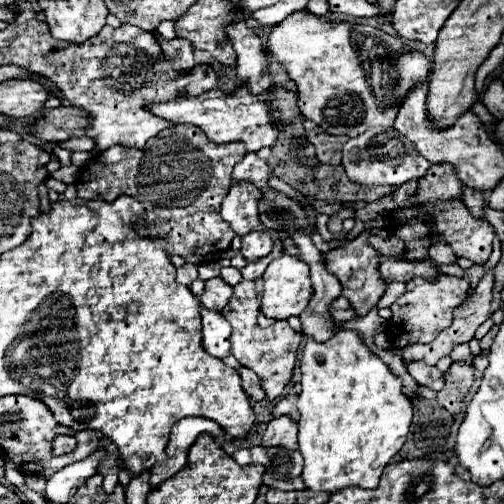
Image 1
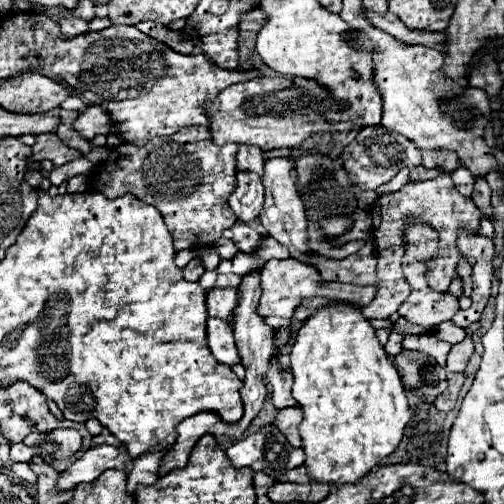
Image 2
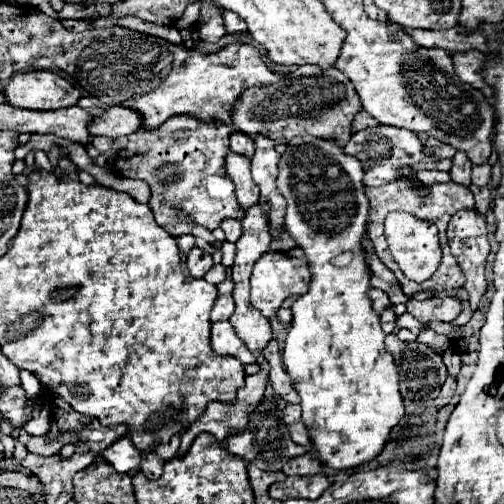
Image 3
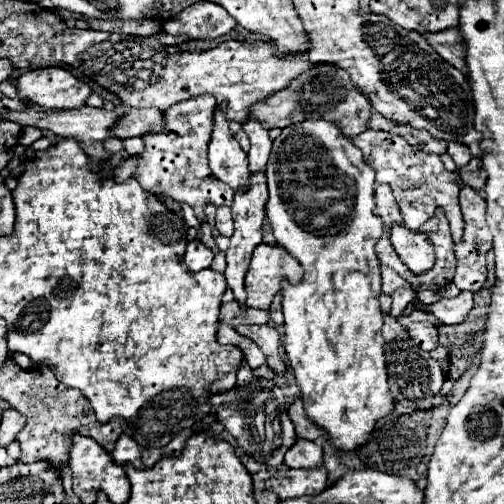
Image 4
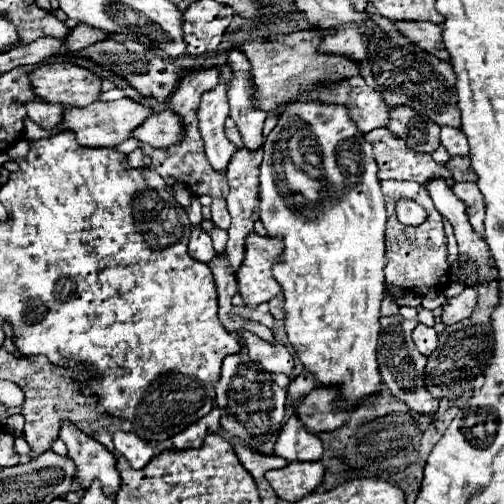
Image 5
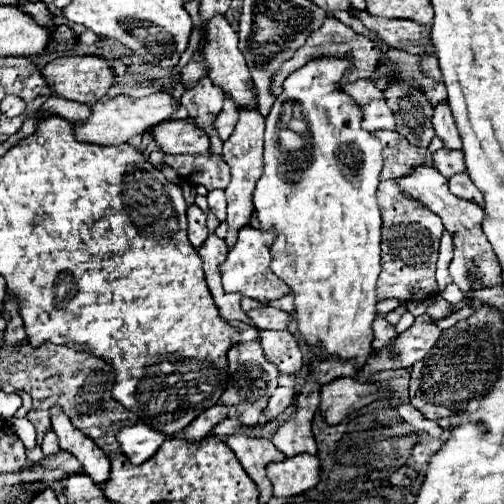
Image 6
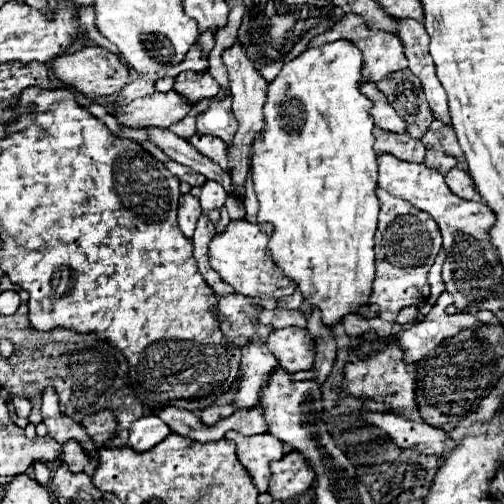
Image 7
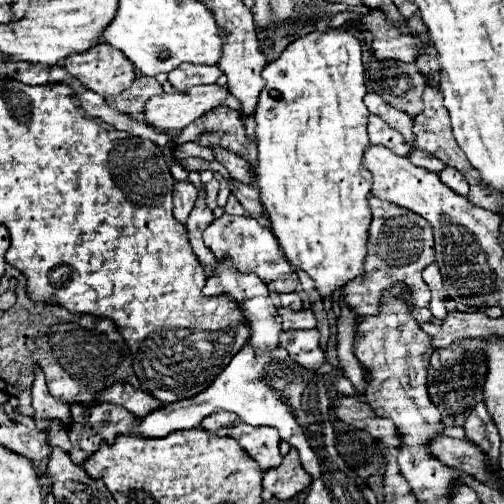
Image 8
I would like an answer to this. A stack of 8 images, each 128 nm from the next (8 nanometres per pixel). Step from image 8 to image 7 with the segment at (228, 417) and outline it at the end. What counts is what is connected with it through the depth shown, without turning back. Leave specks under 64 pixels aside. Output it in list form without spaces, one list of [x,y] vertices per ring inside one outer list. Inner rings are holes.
[[[212,404],[210,408],[206,408],[206,410],[200,412],[200,420],[202,420],[206,426],[212,426],[212,424],[216,424],[218,420],[230,416],[232,412],[234,412],[232,404]]]

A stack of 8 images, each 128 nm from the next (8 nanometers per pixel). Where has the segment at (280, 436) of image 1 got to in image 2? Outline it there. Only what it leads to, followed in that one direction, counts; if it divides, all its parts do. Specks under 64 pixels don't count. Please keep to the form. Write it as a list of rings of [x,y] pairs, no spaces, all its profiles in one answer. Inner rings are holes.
[[[284,408],[274,418],[274,426],[288,438],[288,442],[294,448],[302,446],[302,440],[300,440],[300,434],[298,434],[300,422],[302,422],[302,410],[300,408]]]

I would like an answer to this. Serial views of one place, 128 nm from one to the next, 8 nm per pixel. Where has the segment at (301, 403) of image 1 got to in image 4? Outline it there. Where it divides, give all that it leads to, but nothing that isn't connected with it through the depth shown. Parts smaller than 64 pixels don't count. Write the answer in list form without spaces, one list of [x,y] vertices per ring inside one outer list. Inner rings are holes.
[[[304,120],[296,126],[284,128],[282,134],[274,140],[266,178],[270,190],[266,218],[272,222],[272,230],[278,244],[284,246],[304,268],[302,282],[296,286],[284,282],[282,290],[284,294],[282,310],[286,326],[284,350],[290,360],[290,366],[294,368],[306,416],[328,434],[328,440],[332,442],[334,450],[354,452],[372,438],[376,422],[394,412],[394,398],[388,388],[388,372],[384,360],[384,338],[380,334],[384,314],[380,312],[378,302],[382,290],[380,290],[380,262],[374,244],[382,236],[382,220],[374,216],[374,184],[376,184],[374,172],[364,162],[362,152],[340,132],[340,128],[334,122]],[[330,166],[338,176],[346,178],[330,178]],[[290,196],[296,202],[300,202],[298,212],[302,214],[304,222],[314,214],[316,208],[324,210],[334,200],[344,200],[350,206],[352,218],[348,220],[348,226],[340,228],[336,236],[314,234],[306,230],[306,224],[298,224],[292,214],[286,214],[286,200]]]

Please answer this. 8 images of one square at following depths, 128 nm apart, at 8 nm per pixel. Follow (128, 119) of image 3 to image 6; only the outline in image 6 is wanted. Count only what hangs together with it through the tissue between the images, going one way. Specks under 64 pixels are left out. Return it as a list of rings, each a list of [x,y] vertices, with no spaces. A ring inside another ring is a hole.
[[[164,120],[148,130],[164,154],[210,154],[208,136],[186,120]]]

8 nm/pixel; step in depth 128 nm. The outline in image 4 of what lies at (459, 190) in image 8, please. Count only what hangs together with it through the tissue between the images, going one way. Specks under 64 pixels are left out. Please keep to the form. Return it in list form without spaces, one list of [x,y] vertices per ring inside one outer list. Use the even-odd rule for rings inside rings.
[[[470,186],[460,190],[460,208],[464,216],[464,236],[460,242],[454,244],[454,256],[456,256],[456,276],[454,284],[460,290],[478,292],[482,284],[486,282],[486,252],[492,248],[492,234],[486,224],[486,202],[484,198]]]

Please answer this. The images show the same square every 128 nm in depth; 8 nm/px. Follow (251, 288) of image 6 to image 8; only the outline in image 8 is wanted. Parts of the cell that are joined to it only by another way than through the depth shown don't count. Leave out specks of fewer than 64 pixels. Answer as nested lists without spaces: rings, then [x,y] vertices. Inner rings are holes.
[[[224,214],[222,218],[216,218],[206,230],[204,230],[204,244],[216,260],[224,260],[226,256],[232,260],[232,266],[240,274],[256,274],[270,292],[294,292],[298,286],[298,274],[294,266],[288,264],[278,240],[274,238],[272,230],[262,226],[258,220],[250,216],[230,216]]]

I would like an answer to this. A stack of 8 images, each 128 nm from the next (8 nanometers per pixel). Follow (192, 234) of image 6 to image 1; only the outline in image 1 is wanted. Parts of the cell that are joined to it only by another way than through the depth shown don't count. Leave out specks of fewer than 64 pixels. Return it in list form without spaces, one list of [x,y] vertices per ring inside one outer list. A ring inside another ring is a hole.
[[[184,264],[184,266],[178,268],[178,274],[176,274],[176,282],[178,282],[178,284],[190,286],[196,278],[198,278],[198,268],[196,268],[196,264]]]

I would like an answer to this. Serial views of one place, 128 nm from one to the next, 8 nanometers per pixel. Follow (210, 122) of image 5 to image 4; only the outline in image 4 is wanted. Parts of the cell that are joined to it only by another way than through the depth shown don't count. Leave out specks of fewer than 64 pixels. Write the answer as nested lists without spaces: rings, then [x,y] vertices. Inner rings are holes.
[[[224,104],[216,106],[214,114],[214,132],[210,142],[210,168],[214,176],[222,182],[226,182],[234,192],[248,190],[250,188],[250,170],[246,152],[240,148],[240,144],[234,140],[234,136],[228,130]]]

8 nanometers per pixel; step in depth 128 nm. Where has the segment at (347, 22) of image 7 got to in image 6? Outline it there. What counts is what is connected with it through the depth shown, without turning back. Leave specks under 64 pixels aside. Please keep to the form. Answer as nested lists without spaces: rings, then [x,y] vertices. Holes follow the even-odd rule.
[[[326,18],[326,22],[316,30],[312,32],[312,36],[308,36],[308,40],[304,42],[304,46],[300,46],[294,54],[294,58],[290,58],[288,62],[284,62],[280,66],[280,72],[276,72],[276,76],[272,76],[272,94],[278,96],[280,90],[282,90],[282,82],[292,74],[296,72],[296,68],[302,68],[304,64],[308,64],[308,60],[314,60],[314,58],[320,58],[320,56],[336,56],[336,58],[352,58],[354,62],[354,68],[342,76],[342,84],[348,84],[348,82],[354,82],[354,80],[360,80],[360,78],[372,78],[372,72],[376,70],[376,64],[380,60],[380,56],[384,54],[384,48],[380,48],[380,42],[376,46],[376,42],[372,42],[368,36],[362,36],[362,34],[356,34],[350,26],[342,24],[340,20],[336,18]]]

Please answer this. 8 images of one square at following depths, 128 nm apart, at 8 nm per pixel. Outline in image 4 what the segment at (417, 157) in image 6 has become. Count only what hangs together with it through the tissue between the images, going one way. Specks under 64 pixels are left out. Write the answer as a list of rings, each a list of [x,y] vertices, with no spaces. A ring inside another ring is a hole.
[[[366,128],[362,134],[352,138],[354,146],[358,146],[364,152],[364,160],[368,166],[374,168],[376,172],[376,182],[384,182],[392,186],[392,190],[398,196],[400,210],[404,214],[404,226],[410,230],[418,230],[438,206],[442,206],[448,214],[452,236],[458,242],[458,236],[462,236],[462,212],[458,206],[458,184],[456,184],[456,174],[448,172],[440,160],[438,154],[426,154],[410,146],[402,136],[382,132],[382,130],[370,130]]]

